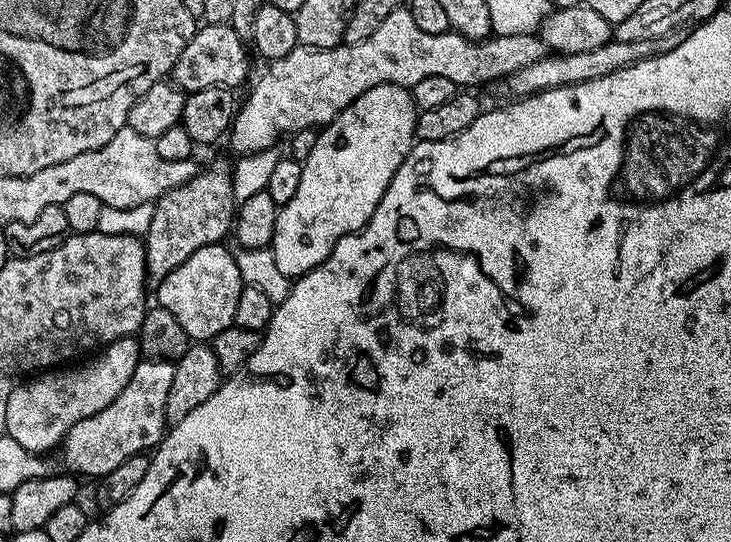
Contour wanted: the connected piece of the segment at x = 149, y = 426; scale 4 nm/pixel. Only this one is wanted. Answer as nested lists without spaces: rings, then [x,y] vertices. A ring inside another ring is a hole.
[[[141,359],[134,374],[130,374],[122,394],[118,394],[118,398],[114,398],[106,410],[98,410],[98,414],[82,418],[82,422],[78,422],[64,435],[62,453],[64,464],[68,467],[65,469],[81,477],[99,478],[122,466],[126,458],[155,449],[166,431],[166,394],[170,394],[170,386],[174,383],[175,369],[175,363],[170,360]]]

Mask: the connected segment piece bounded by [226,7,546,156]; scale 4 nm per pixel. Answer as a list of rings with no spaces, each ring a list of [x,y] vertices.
[[[407,7],[394,10],[394,14],[386,14],[386,18],[382,22],[382,26],[378,26],[378,30],[374,30],[374,34],[370,34],[370,38],[366,38],[357,44],[339,44],[336,48],[305,48],[303,46],[296,47],[290,54],[286,54],[286,58],[278,58],[271,61],[267,65],[268,68],[256,80],[256,85],[248,92],[248,101],[241,103],[236,109],[236,117],[232,120],[232,127],[226,133],[226,144],[236,151],[240,156],[250,155],[254,152],[264,151],[273,147],[277,143],[276,139],[285,132],[291,134],[300,132],[304,128],[316,128],[329,124],[330,121],[338,115],[342,110],[346,110],[346,106],[350,106],[350,102],[354,102],[354,98],[358,98],[362,94],[366,94],[366,90],[374,90],[374,86],[382,86],[383,84],[402,84],[410,86],[414,82],[422,82],[422,78],[431,78],[433,74],[442,74],[442,78],[450,78],[450,82],[454,82],[458,86],[472,86],[468,84],[492,84],[495,80],[500,82],[507,81],[509,76],[513,76],[515,72],[520,72],[523,68],[529,68],[531,64],[538,63],[539,60],[545,59],[546,49],[539,37],[534,34],[510,34],[509,36],[497,36],[495,34],[486,40],[467,40],[466,37],[460,36],[457,32],[451,30],[442,34],[426,34],[423,30],[418,30],[418,26],[414,26],[414,18],[410,18]]]

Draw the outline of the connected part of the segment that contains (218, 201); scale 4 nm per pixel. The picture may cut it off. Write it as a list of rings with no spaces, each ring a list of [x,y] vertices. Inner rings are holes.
[[[212,164],[209,168],[201,167],[182,186],[174,186],[166,194],[154,203],[154,218],[150,218],[148,231],[143,233],[142,243],[144,245],[144,274],[149,289],[159,288],[160,283],[168,277],[171,272],[178,270],[194,250],[202,250],[202,246],[219,244],[225,238],[224,235],[231,233],[234,228],[234,217],[238,207],[237,200],[232,194],[232,173],[227,164]]]

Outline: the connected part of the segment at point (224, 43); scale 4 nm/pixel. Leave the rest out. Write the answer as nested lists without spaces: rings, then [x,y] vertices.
[[[231,23],[204,24],[197,27],[196,33],[186,42],[186,50],[178,58],[170,73],[171,83],[181,92],[210,90],[210,86],[239,89],[239,84],[248,76],[248,52],[245,41],[232,29]]]

